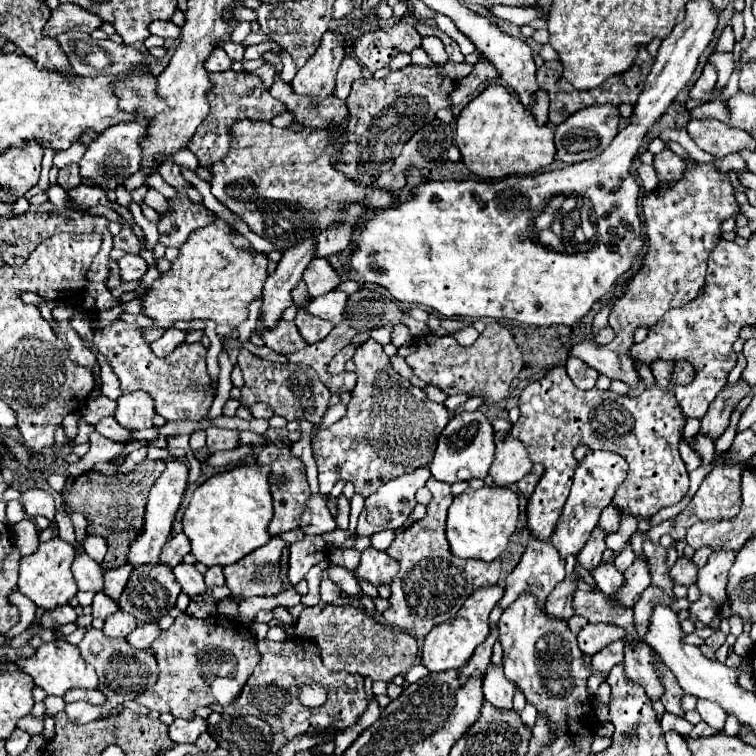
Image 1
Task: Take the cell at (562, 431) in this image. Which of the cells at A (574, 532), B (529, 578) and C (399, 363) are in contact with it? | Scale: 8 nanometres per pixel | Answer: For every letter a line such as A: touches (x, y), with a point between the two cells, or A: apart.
A: touches (623, 459)
B: touches (539, 539)
C: apart

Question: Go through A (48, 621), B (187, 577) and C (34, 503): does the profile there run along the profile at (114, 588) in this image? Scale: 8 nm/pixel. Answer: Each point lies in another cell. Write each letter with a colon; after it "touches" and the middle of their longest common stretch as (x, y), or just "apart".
A: apart
B: apart
C: apart

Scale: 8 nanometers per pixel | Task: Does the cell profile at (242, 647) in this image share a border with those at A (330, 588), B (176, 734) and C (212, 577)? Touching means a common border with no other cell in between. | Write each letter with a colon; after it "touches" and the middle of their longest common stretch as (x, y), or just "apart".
A: apart
B: touches (185, 719)
C: apart

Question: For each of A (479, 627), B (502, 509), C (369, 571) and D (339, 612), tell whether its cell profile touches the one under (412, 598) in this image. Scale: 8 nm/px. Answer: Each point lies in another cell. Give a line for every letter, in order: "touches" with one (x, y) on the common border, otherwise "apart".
A: touches (459, 608)
B: touches (449, 542)
C: touches (397, 561)
D: touches (397, 629)

